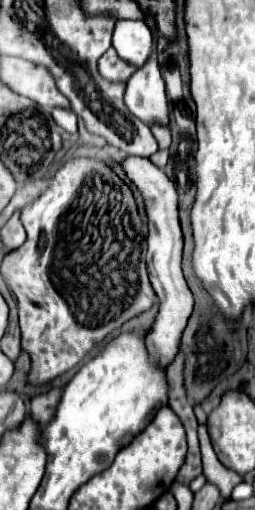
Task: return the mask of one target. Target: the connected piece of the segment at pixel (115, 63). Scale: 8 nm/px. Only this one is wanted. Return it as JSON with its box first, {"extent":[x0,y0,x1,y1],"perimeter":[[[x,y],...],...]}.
{"extent":[99,48,135,82],"perimeter":[[[109,48],[99,58],[99,72],[109,82],[125,82],[125,78],[129,78],[135,70],[127,62],[121,62],[121,58],[117,58],[117,52],[113,48]]]}

